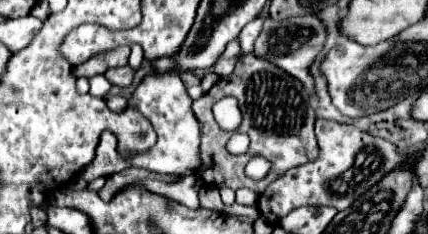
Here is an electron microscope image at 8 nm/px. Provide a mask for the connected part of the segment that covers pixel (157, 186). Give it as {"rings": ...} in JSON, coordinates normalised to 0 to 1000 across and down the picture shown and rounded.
{"rings":[[[428,752],[414,778],[388,782],[369,765],[343,765],[325,774],[322,791],[343,803],[355,825],[371,829],[393,846],[404,846],[409,863],[442,880],[442,889],[465,889],[465,846],[460,821],[474,795],[465,752]]]}

